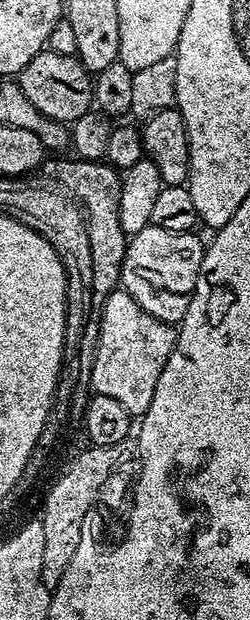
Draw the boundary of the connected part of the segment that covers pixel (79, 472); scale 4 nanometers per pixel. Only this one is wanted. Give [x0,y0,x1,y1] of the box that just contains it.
[46,444,118,590]

